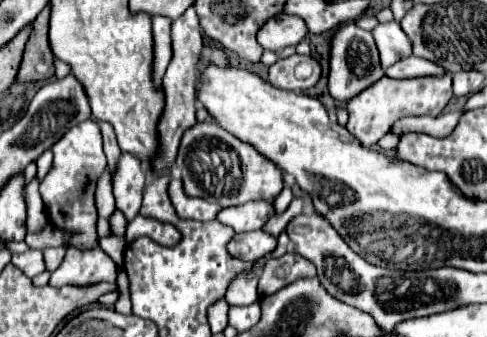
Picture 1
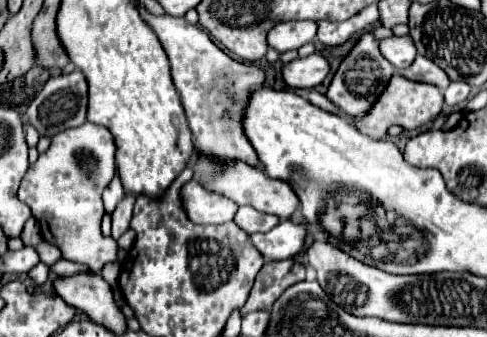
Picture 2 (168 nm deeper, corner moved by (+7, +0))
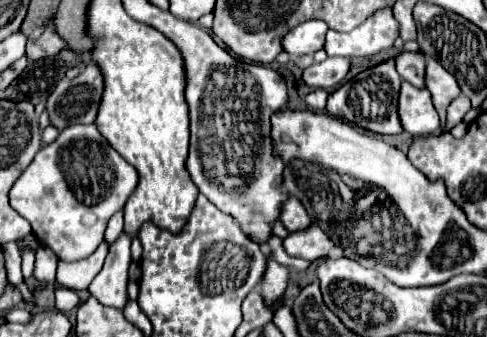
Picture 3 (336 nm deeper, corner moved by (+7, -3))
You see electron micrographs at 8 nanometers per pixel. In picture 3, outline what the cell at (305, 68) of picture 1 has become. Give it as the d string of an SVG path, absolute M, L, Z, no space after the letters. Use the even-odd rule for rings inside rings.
M327 58L321 64L311 64L303 70L303 82L311 88L335 88L349 72L349 58Z

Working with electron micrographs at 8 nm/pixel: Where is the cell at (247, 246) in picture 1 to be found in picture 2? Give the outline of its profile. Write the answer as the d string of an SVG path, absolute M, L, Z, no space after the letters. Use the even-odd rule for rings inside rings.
M298 208L289 221L281 221L269 233L253 233L249 239L265 257L293 259L305 247L307 235L307 223Z

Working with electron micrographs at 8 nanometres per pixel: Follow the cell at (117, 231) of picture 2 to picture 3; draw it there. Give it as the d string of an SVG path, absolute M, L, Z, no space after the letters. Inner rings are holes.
M121 232L121 236L109 246L101 272L93 278L93 284L89 284L91 296L95 296L101 304L115 306L119 310L123 310L127 302L127 268L131 262L129 244L131 236Z

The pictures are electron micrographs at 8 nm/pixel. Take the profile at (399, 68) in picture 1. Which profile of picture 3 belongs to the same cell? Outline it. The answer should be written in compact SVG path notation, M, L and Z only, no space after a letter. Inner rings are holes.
M433 58L427 60L427 68L425 68L425 86L433 96L433 104L439 112L441 118L441 128L445 130L447 126L447 106L453 98L459 96L459 86L455 82L455 78Z

